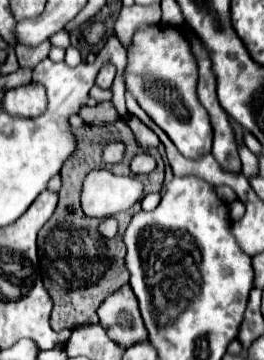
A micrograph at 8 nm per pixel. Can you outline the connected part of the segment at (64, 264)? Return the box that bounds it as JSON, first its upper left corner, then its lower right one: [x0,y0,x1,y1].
[38,119,140,331]

